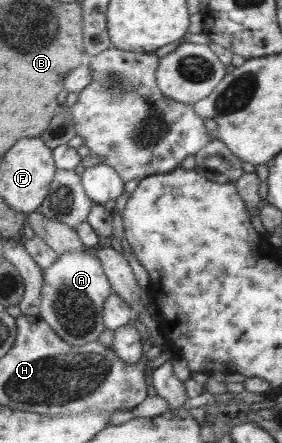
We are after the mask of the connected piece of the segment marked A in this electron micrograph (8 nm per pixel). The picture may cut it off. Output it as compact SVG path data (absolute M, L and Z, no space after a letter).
M93 250L59 254L59 258L50 267L43 269L43 276L40 319L70 345L82 346L96 341L105 330L103 308L113 291Z

